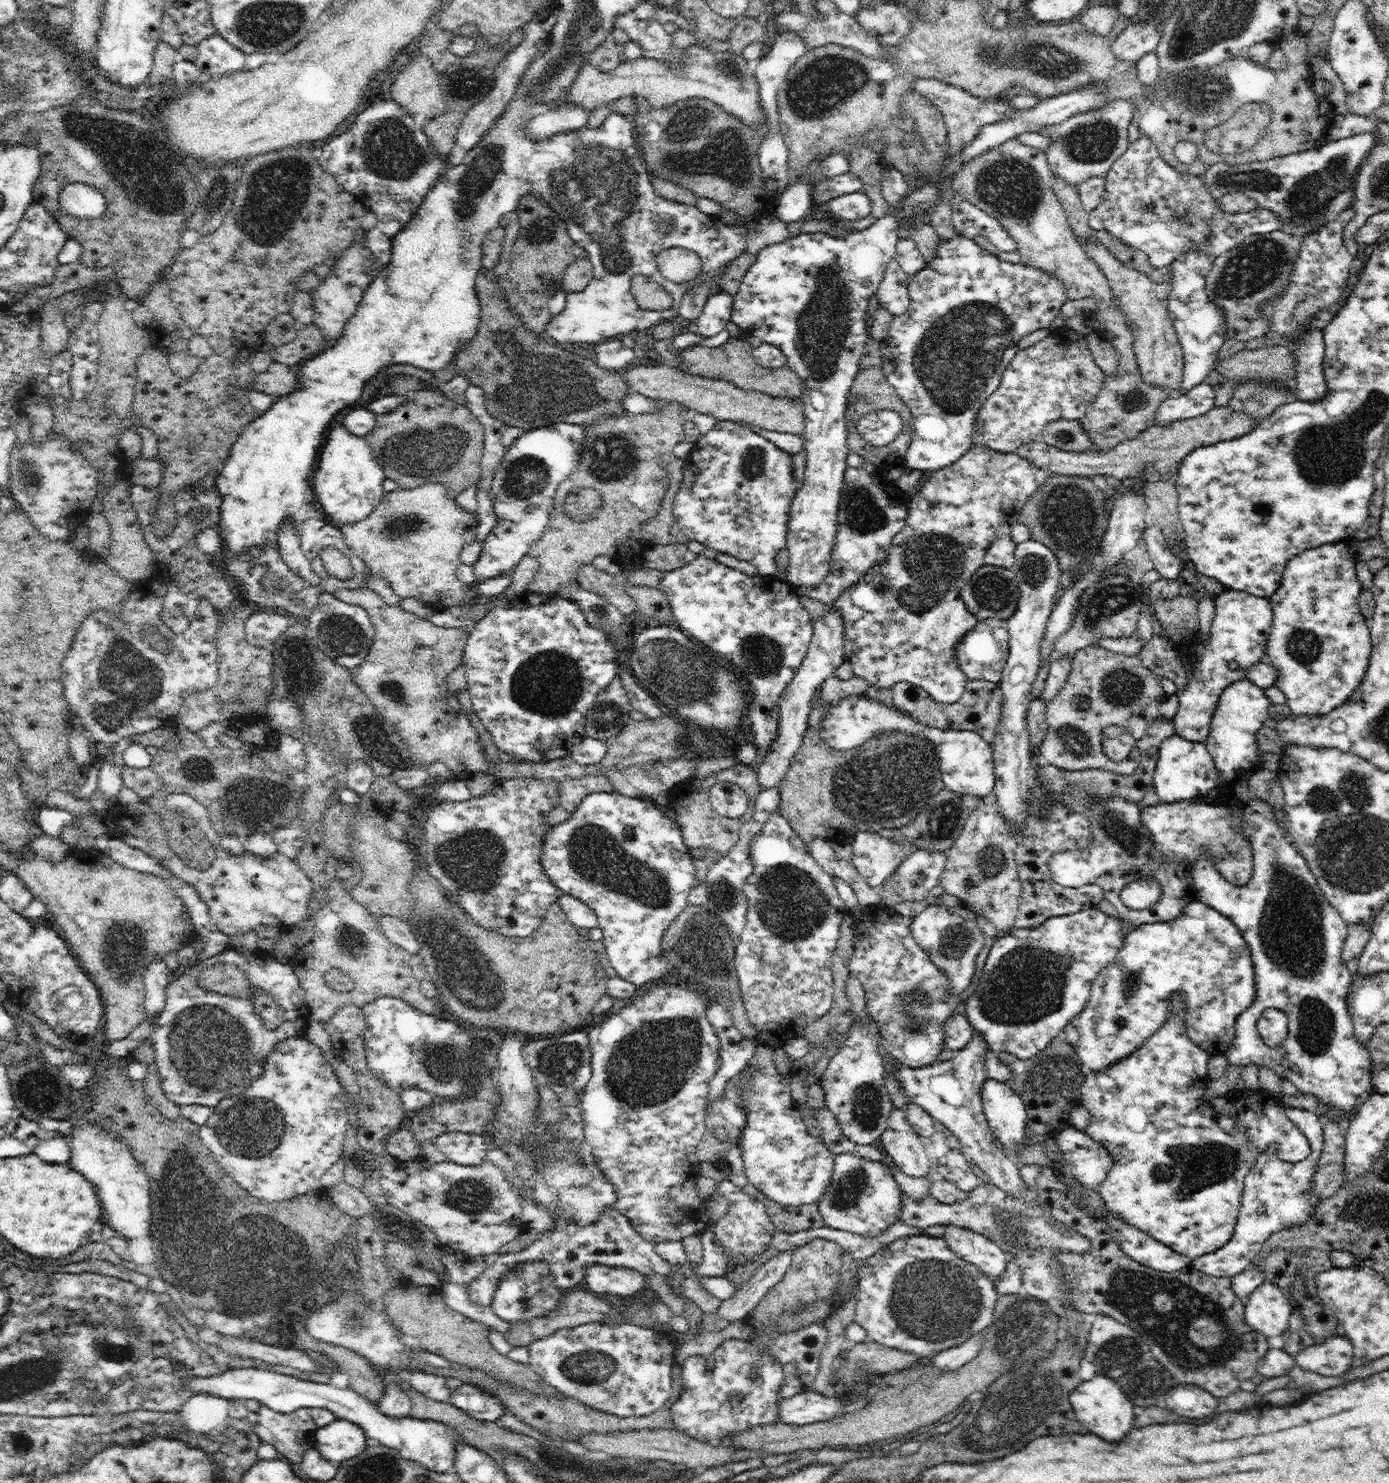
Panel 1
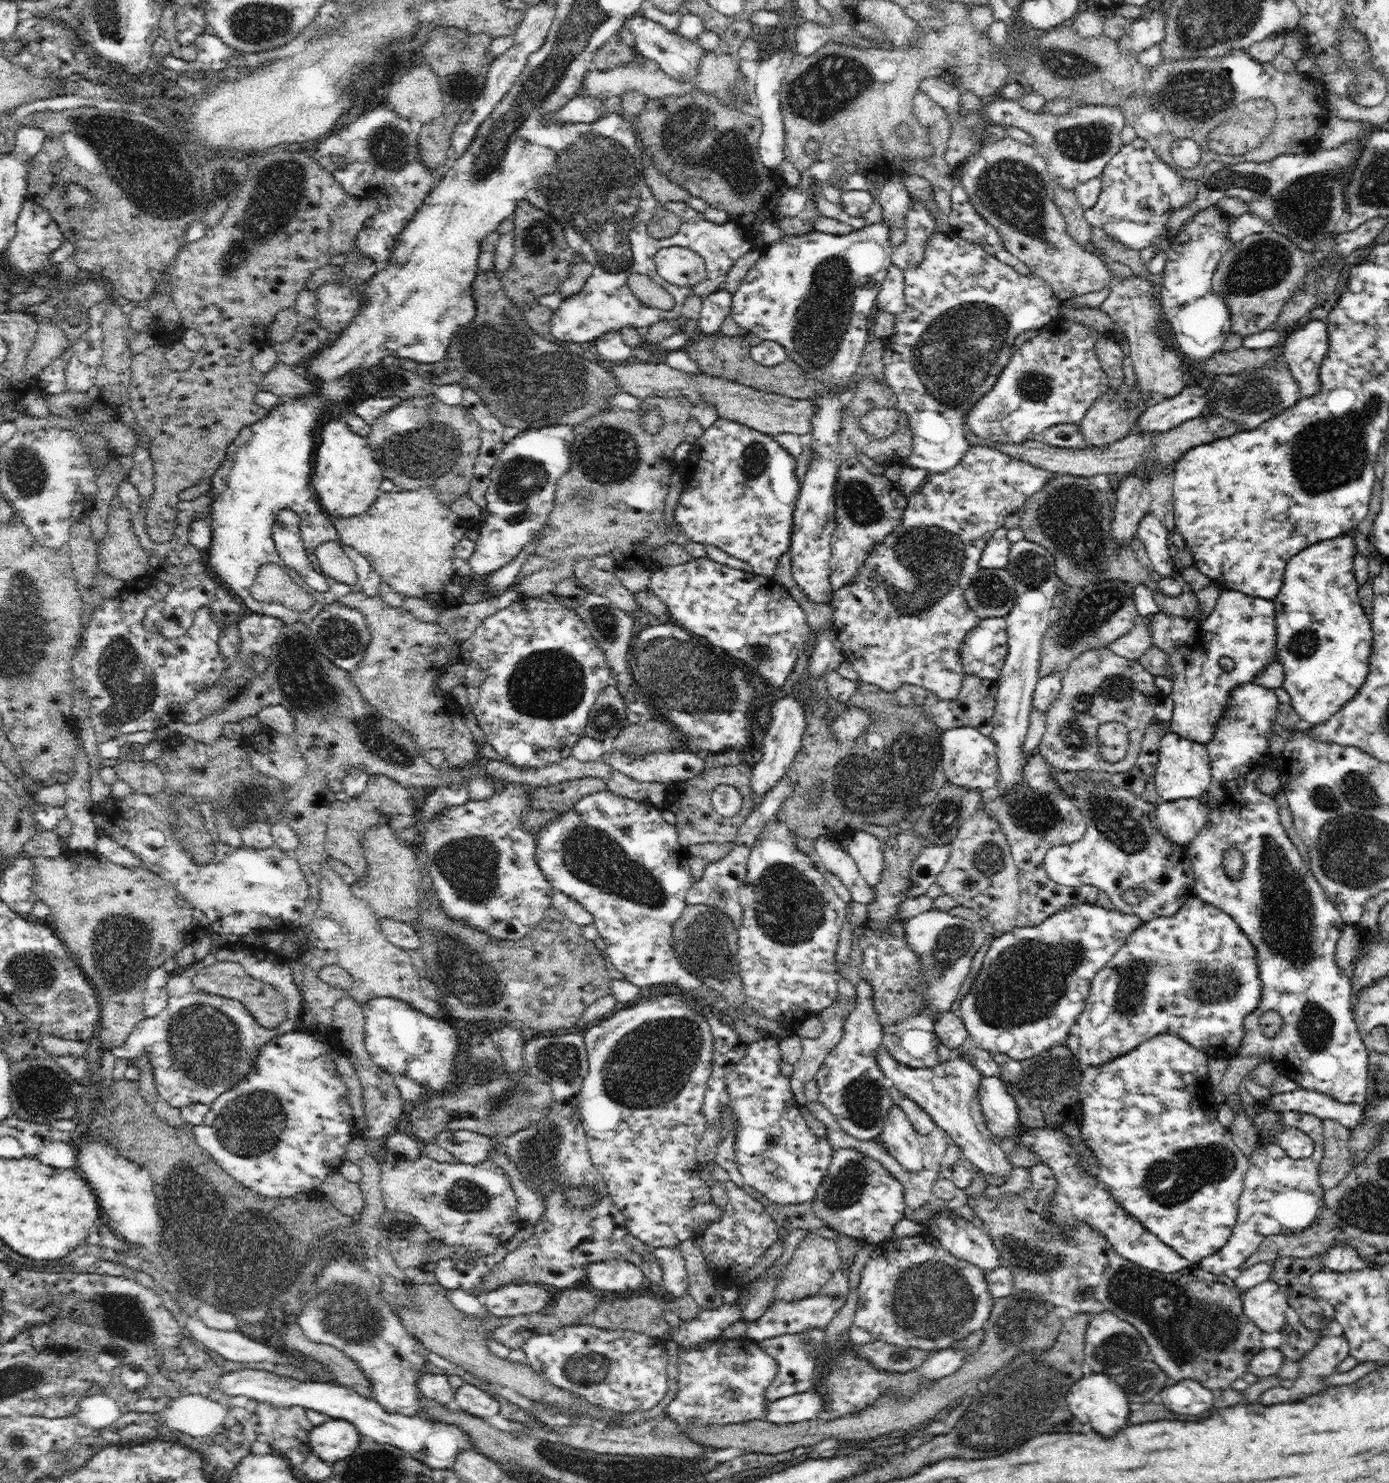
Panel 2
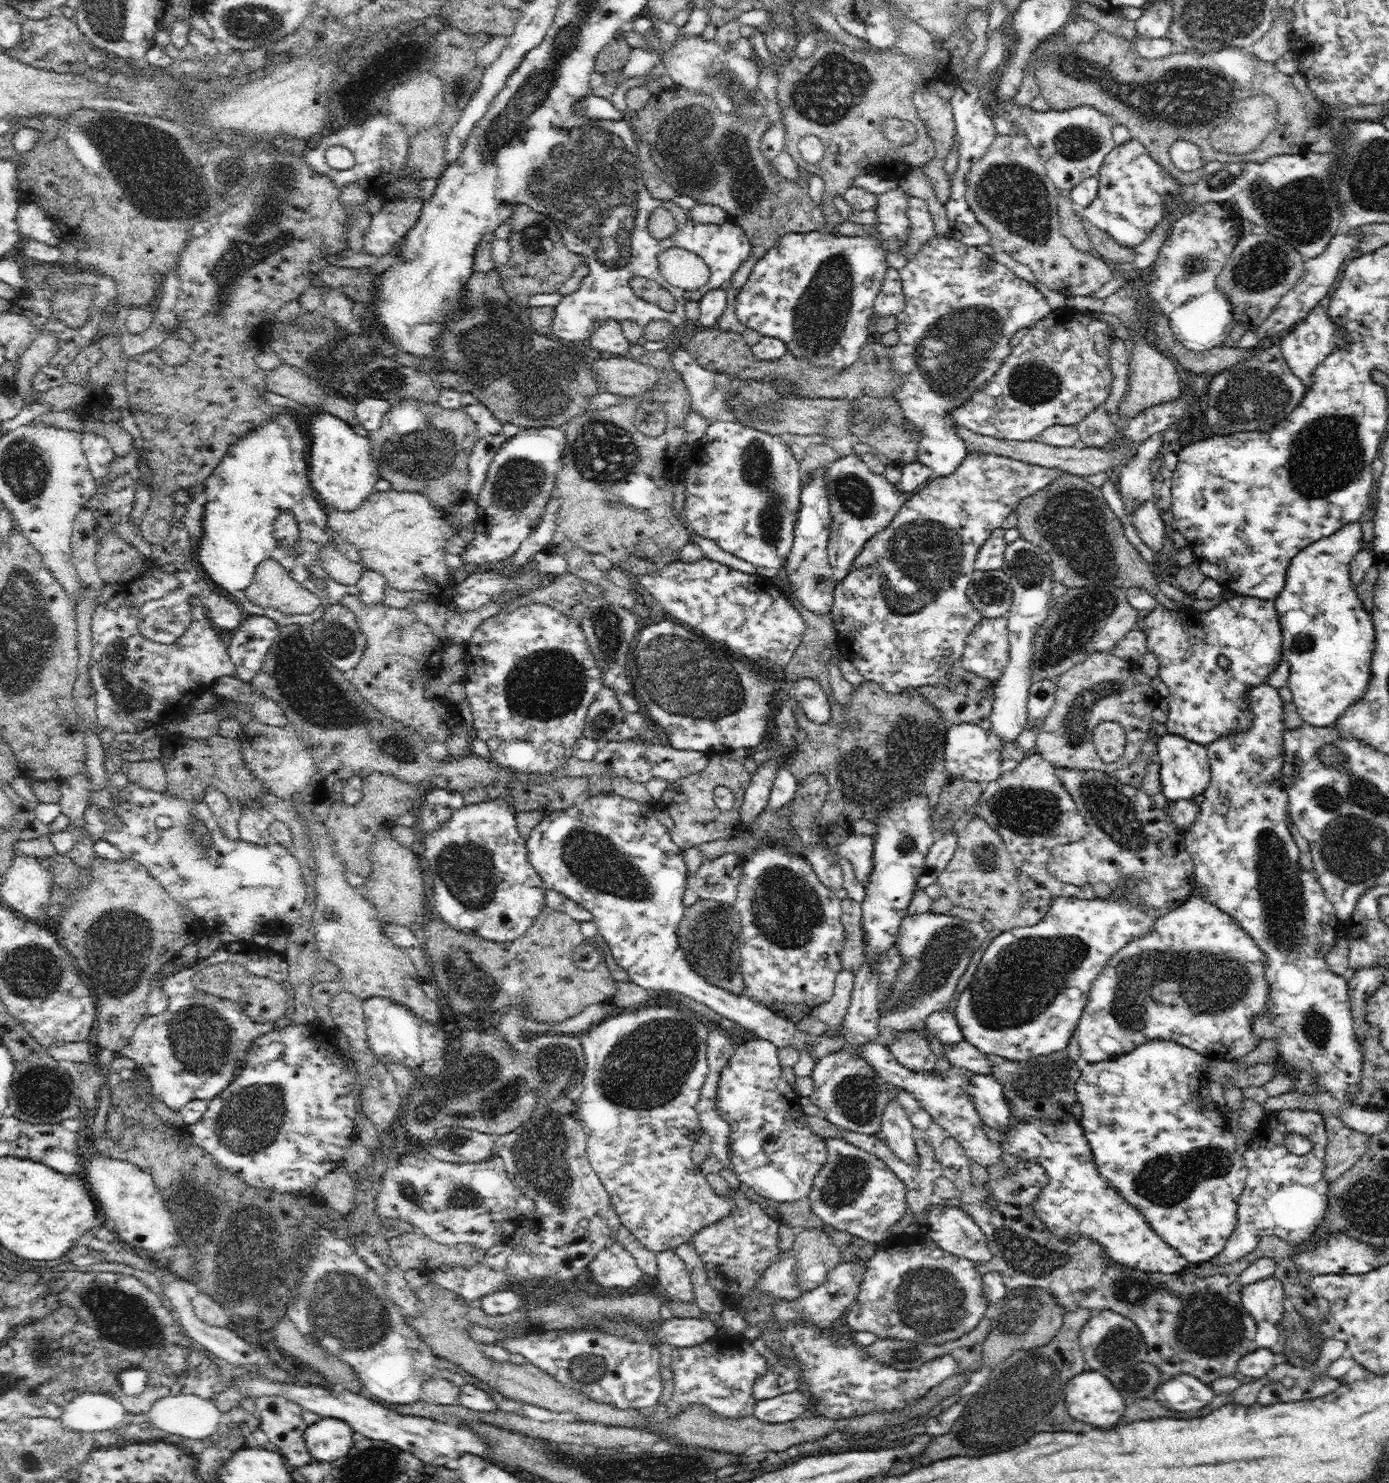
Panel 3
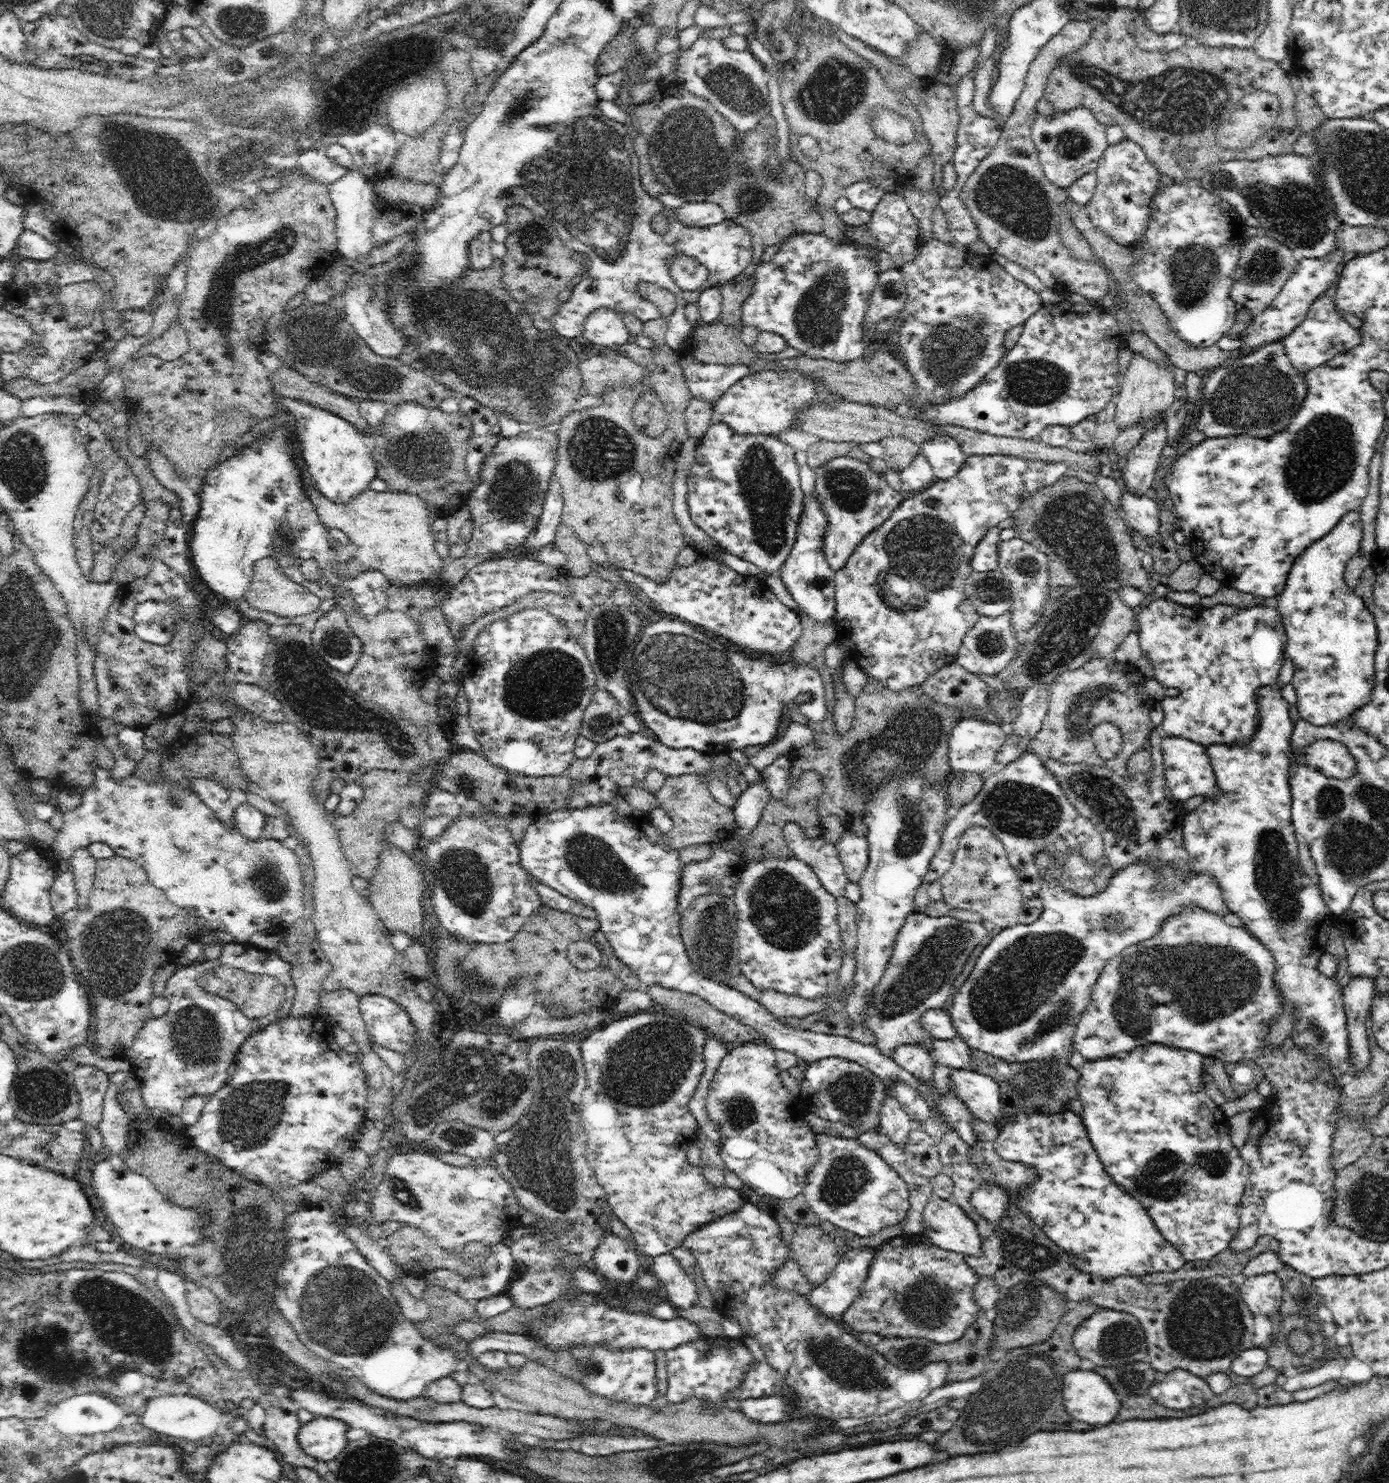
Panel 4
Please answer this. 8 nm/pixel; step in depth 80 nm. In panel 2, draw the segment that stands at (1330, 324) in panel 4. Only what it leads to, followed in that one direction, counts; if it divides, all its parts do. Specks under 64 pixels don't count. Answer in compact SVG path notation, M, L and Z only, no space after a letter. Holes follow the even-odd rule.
M1319 319L1297 328L1282 346L1282 355L1302 397L1320 392L1320 366L1329 347L1327 325Z

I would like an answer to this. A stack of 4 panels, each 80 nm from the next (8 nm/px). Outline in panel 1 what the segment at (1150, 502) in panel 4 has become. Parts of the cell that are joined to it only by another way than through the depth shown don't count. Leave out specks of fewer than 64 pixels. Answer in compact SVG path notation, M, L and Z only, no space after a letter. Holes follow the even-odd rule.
M1146 526L1142 538L1146 542L1153 566L1162 575L1162 578L1176 580L1180 576L1180 570L1183 570L1183 567L1180 566L1179 558L1168 548L1164 533L1155 526Z

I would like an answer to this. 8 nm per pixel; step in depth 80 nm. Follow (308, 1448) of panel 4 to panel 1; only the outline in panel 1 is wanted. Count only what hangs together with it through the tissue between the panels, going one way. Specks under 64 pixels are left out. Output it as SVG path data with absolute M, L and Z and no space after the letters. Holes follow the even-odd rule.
M336 1419L315 1430L314 1447L326 1460L342 1463L365 1452L369 1442L364 1429L346 1419Z

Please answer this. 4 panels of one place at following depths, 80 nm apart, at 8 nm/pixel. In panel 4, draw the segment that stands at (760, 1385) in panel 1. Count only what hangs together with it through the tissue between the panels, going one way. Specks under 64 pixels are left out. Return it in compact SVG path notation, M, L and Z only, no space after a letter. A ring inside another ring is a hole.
M701 1336L694 1342L684 1342L666 1351L666 1375L668 1375L667 1396L669 1403L676 1405L692 1397L703 1398L710 1402L724 1402L726 1406L737 1408L738 1400L728 1398L742 1386L744 1374L756 1362L748 1347L741 1339Z

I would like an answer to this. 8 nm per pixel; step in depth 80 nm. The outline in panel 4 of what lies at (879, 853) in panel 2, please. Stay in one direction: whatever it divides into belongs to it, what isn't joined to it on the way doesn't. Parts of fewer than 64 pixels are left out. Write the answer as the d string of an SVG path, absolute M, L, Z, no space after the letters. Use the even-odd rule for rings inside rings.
M848 828L835 843L850 881L858 883L868 864L868 839L858 836Z

